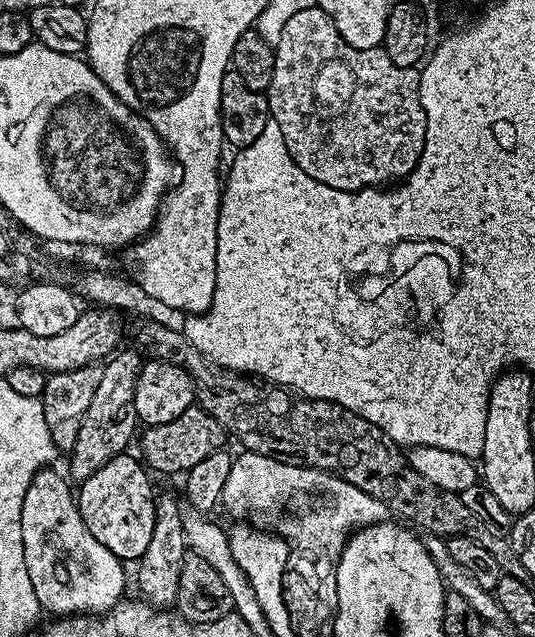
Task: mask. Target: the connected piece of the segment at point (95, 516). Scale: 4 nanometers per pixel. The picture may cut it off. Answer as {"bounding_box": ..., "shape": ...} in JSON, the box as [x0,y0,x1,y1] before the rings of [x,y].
{"bounding_box":[77,453,157,561],"shape":[[[131,453],[119,454],[77,487],[77,502],[85,529],[89,529],[109,553],[124,561],[138,561],[143,556],[149,537],[153,537],[155,520],[157,495],[151,492],[152,476],[136,456],[135,459]]]}

